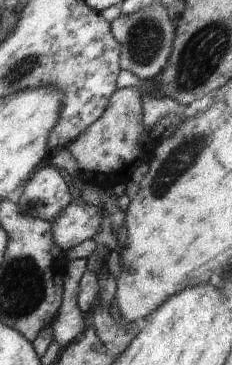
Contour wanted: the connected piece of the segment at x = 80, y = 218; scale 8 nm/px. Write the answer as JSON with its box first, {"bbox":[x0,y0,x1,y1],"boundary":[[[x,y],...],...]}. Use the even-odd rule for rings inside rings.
{"bbox":[50,203,105,251],"boundary":[[[70,203],[55,221],[50,223],[51,240],[59,250],[67,251],[83,241],[92,239],[99,232],[99,225],[105,219],[103,209],[95,205]]]}

